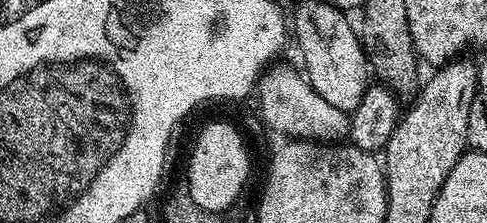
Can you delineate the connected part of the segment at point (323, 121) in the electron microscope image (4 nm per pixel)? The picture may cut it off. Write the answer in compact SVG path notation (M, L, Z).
M278 64L265 70L257 83L256 98L263 121L272 130L292 139L332 143L343 140L349 129L349 114L323 100L297 68Z

